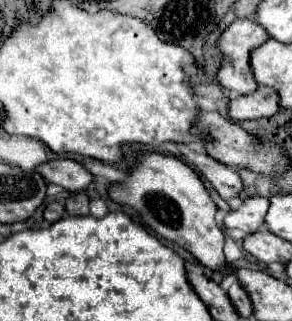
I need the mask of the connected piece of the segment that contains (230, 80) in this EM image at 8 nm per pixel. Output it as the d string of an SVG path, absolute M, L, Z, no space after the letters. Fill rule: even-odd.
M251 19L233 21L217 39L221 51L221 65L215 73L215 81L233 95L251 93L257 83L249 67L249 51L267 41L269 35L259 29Z

